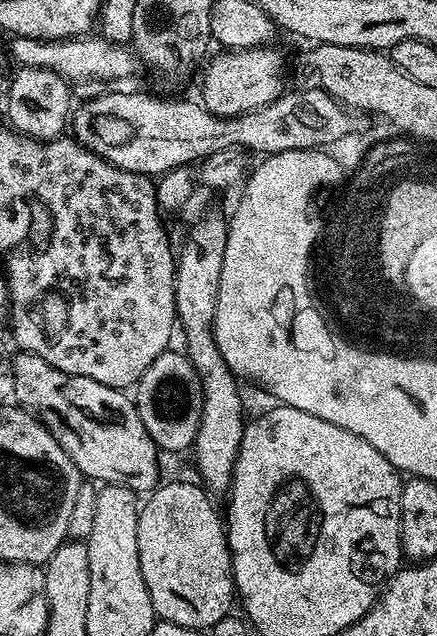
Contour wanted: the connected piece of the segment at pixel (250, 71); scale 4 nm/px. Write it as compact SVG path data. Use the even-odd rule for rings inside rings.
M275 45L266 47L248 47L245 51L234 49L224 50L223 55L219 55L207 67L207 72L203 75L203 96L201 102L205 110L214 115L219 115L222 119L232 119L235 115L244 115L250 111L261 109L283 94L285 84L283 84L283 55L275 48Z

